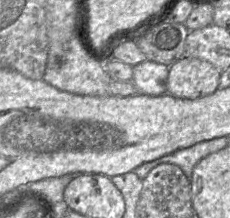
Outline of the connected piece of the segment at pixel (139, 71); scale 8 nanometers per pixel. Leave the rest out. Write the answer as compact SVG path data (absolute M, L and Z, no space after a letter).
M145 60L133 66L132 82L137 88L137 93L159 96L167 93L168 75L168 66Z

